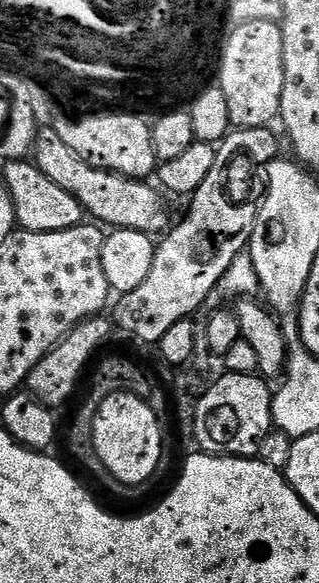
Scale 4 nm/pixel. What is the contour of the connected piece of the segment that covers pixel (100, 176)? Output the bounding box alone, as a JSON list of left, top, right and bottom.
[32,129,171,236]

